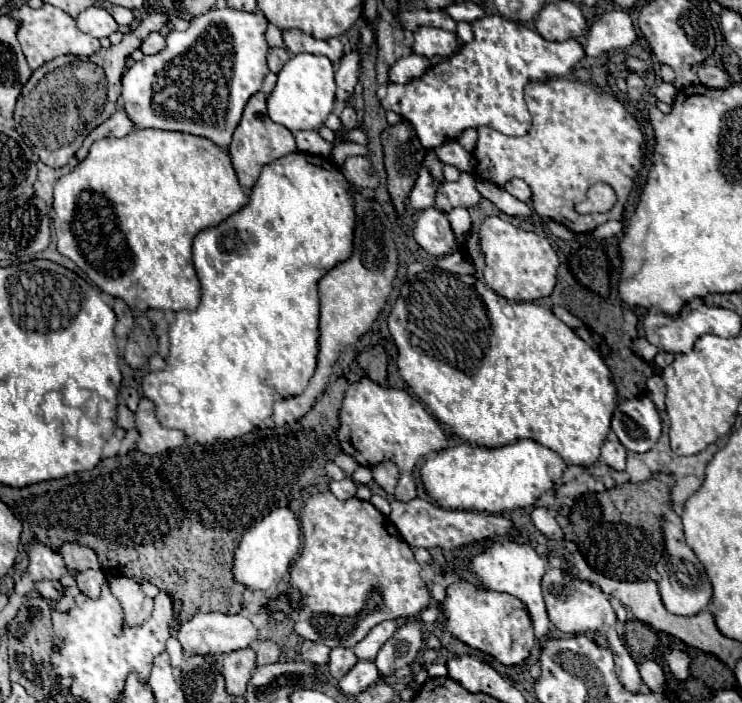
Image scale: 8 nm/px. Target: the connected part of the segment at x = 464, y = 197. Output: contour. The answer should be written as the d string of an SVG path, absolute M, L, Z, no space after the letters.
M471 178L469 182L443 182L443 186L437 192L435 198L435 208L441 212L451 212L453 208L473 208L481 202L481 194L475 190L475 180Z

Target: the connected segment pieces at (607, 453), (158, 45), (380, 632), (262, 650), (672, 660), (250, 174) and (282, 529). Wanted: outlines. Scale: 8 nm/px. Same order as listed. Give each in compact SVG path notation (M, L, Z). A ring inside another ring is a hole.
M607 440L601 446L601 458L613 470L625 470L625 456L627 456L627 450L619 440L613 440L613 442Z
M151 32L147 38L141 40L141 46L139 46L143 54L157 54L163 48L165 48L165 38L159 32Z
M387 620L385 624L377 624L355 648L353 648L353 654L359 658L359 660L369 660L373 662L379 648L393 636L393 632L397 630L397 622L395 620Z
M271 640L261 642L255 646L255 654L257 654L257 666L265 666L265 664L273 664L279 660L279 646Z
M669 650L667 654L663 654L663 660L665 660L665 664L667 664L669 670L671 670L671 674L673 674L677 680L685 682L685 680L691 676L691 672L689 672L691 658L689 658L687 652L683 652L683 650Z
M255 92L249 98L249 102L243 110L243 118L233 132L233 142L229 144L229 154L231 154L231 160L233 160L235 172L239 176L241 186L247 188L247 190L253 188L253 184L257 182L259 172L265 164L271 164L271 162L279 160L281 156L287 156L287 154L297 150L293 134L287 128L281 128L281 124L273 124L273 120L269 120L265 100L267 98L265 98L263 92Z
M275 508L269 516L265 516L257 526L253 526L241 538L241 544L235 552L235 562L233 562L233 574L237 582L241 582L247 588L259 588L259 590L271 588L275 582L283 578L293 558L297 556L301 548L299 536L301 536L301 530L299 530L297 516L289 508Z

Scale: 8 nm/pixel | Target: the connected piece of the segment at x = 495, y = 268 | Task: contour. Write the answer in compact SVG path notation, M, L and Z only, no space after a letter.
M493 216L483 222L483 226L479 230L479 238L481 238L485 262L487 262L485 282L499 296L503 296L507 300L533 302L533 300L545 298L553 292L559 258L543 236L519 230L513 224Z

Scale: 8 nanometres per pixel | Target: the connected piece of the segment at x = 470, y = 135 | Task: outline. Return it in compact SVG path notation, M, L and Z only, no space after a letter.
M467 128L459 138L457 142L467 150L467 152L473 152L475 150L475 144L477 144L477 130L475 128Z

